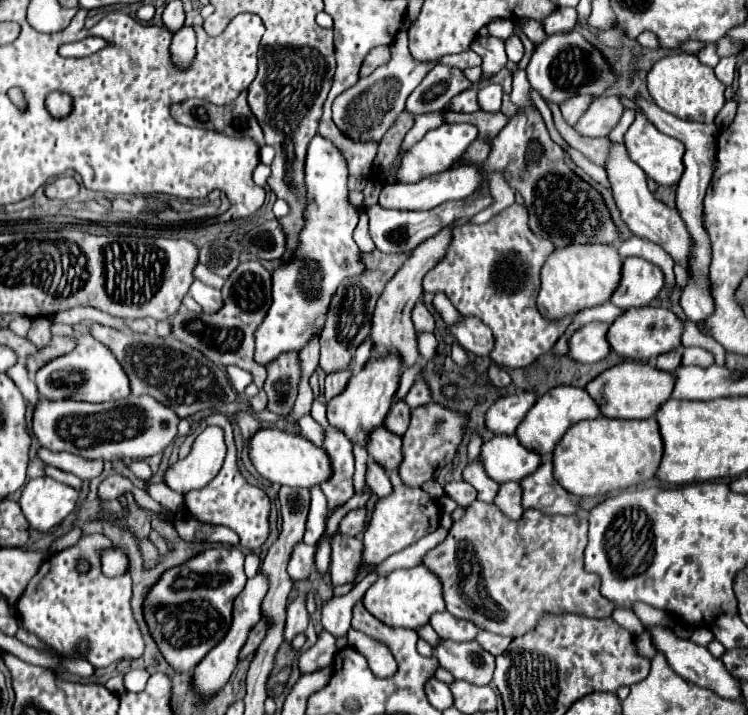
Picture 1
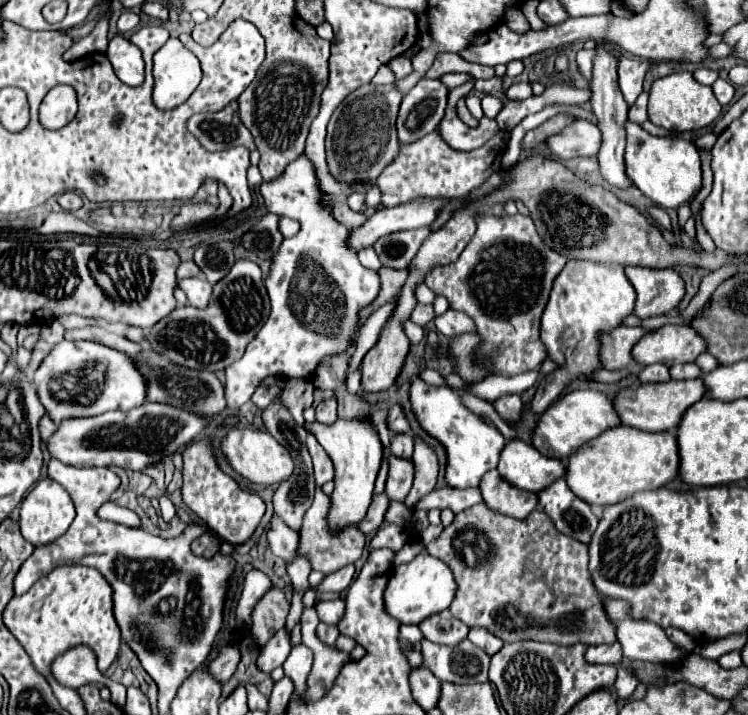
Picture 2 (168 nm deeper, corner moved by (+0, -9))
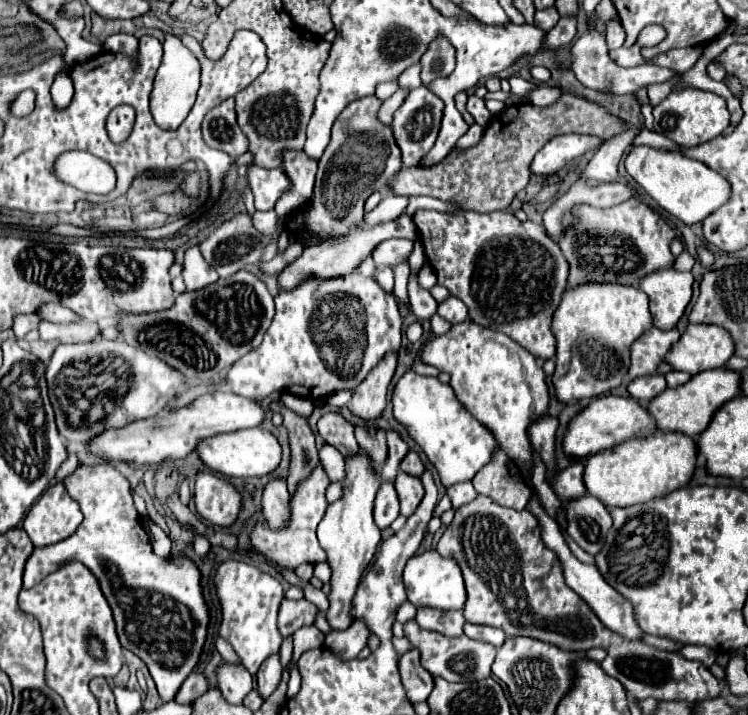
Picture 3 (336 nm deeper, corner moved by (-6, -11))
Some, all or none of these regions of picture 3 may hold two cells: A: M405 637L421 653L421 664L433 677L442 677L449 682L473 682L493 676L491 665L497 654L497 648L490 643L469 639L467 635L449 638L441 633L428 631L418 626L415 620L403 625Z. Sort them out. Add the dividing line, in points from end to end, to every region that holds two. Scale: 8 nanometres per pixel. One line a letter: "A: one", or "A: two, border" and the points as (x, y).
A: one

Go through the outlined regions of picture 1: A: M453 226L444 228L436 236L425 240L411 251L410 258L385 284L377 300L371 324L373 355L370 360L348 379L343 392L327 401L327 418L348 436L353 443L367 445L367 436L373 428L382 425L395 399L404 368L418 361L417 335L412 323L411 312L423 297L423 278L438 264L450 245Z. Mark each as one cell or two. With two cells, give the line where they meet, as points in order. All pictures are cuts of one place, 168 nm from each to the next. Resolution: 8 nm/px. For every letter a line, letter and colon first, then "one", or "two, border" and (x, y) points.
A: two, border (374, 356), (383, 355), (392, 348), (399, 354), (404, 367)

